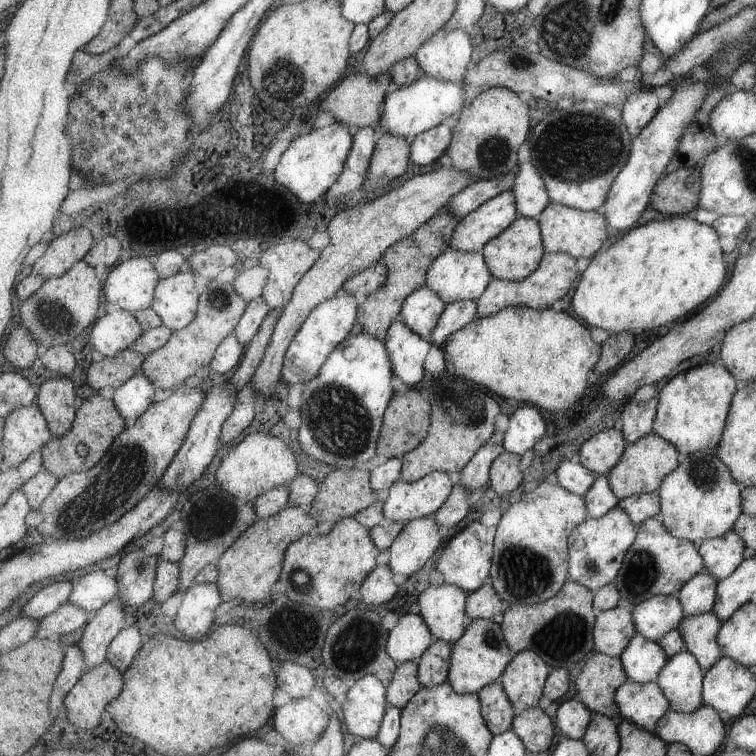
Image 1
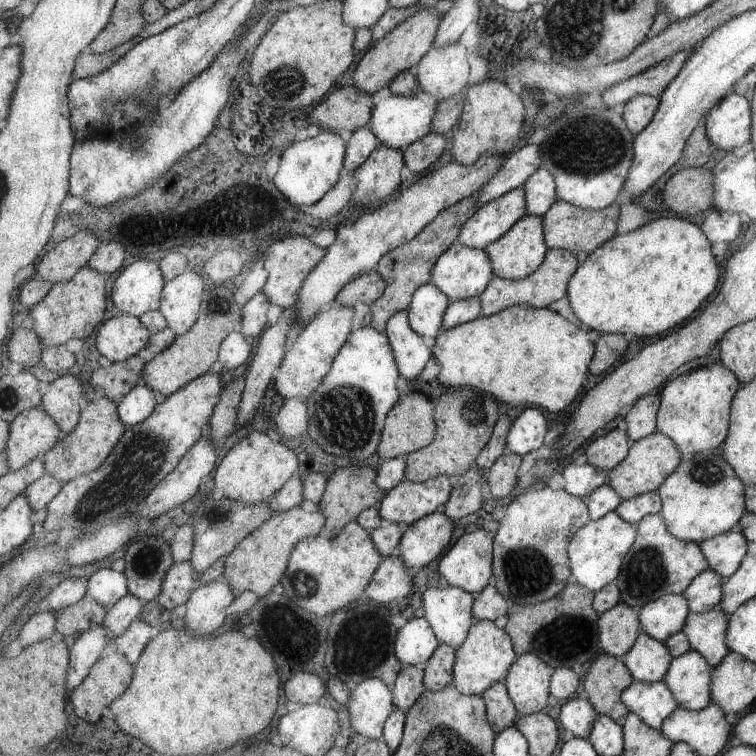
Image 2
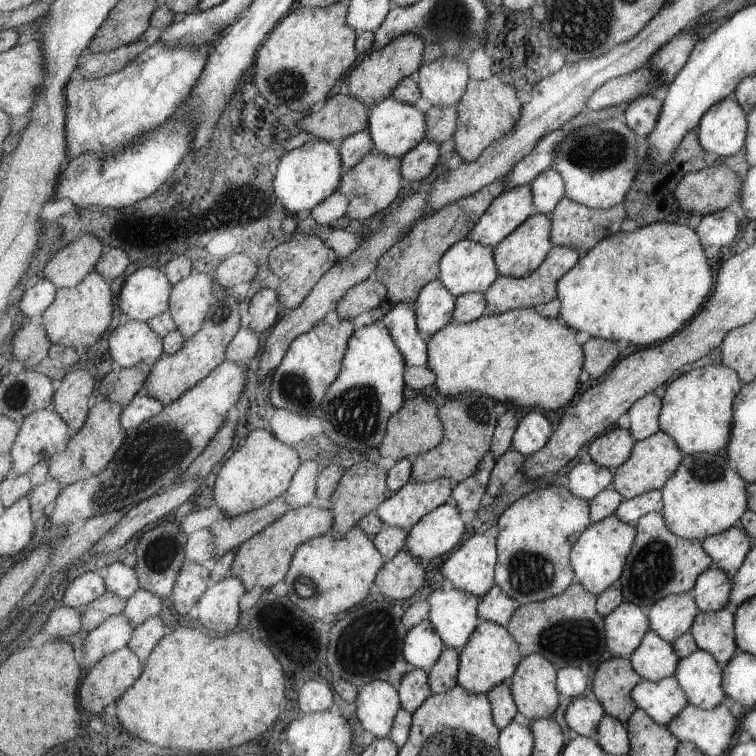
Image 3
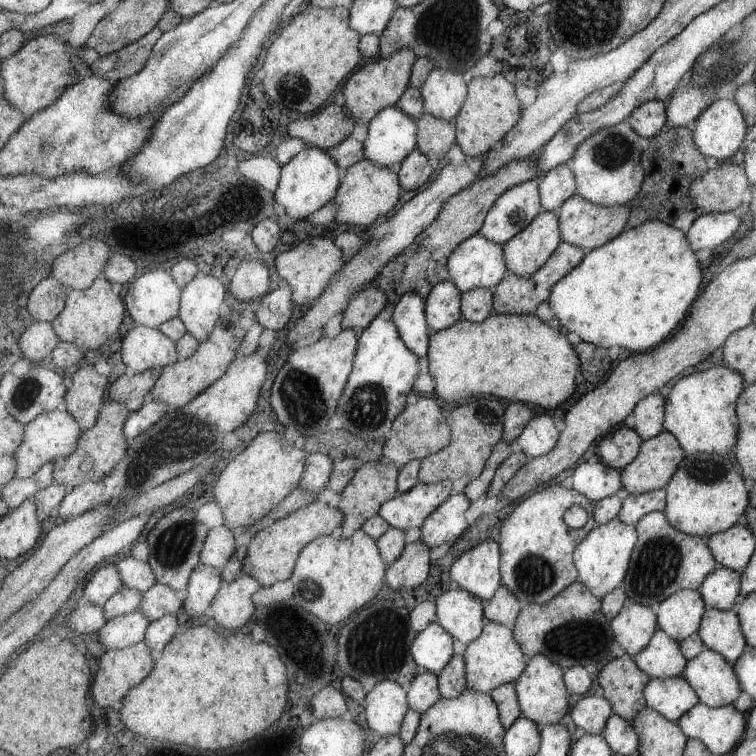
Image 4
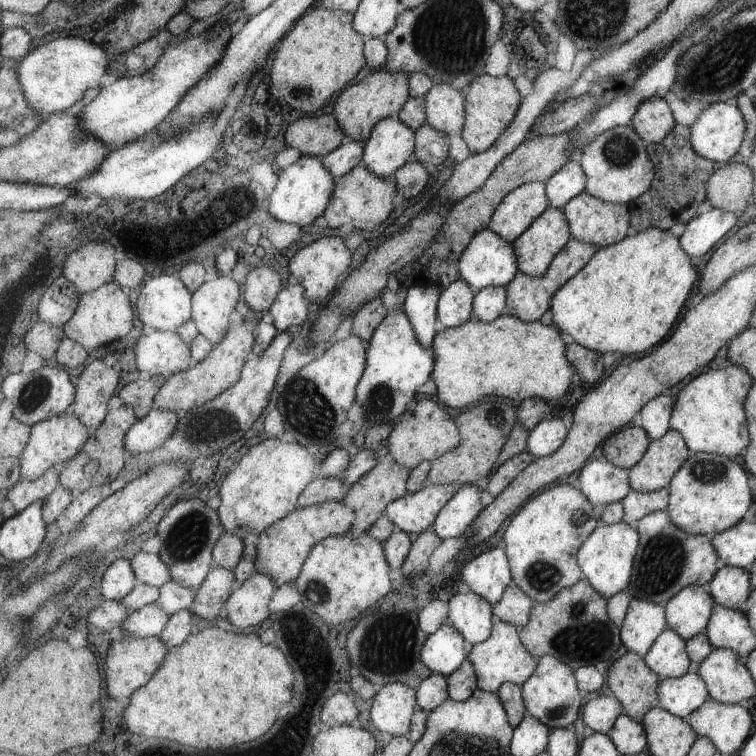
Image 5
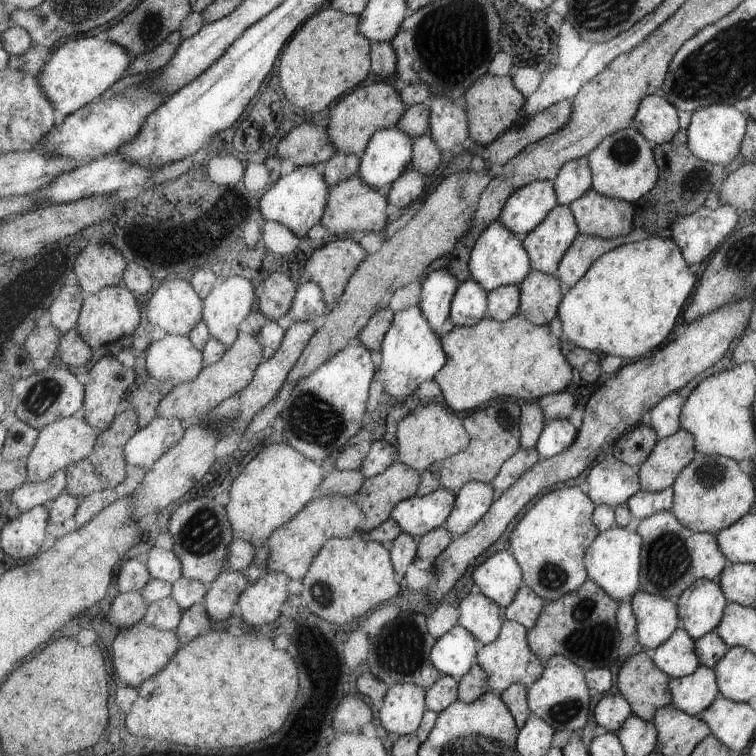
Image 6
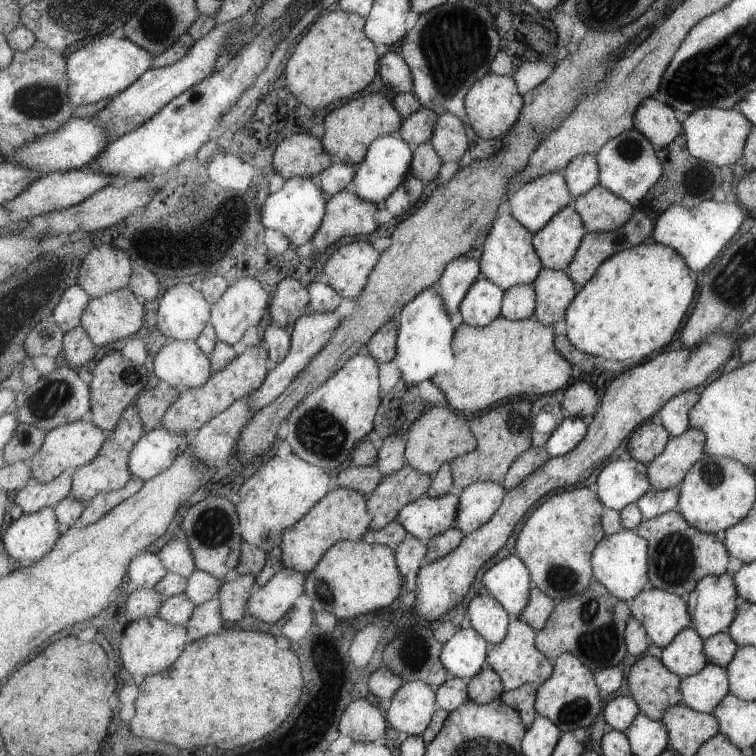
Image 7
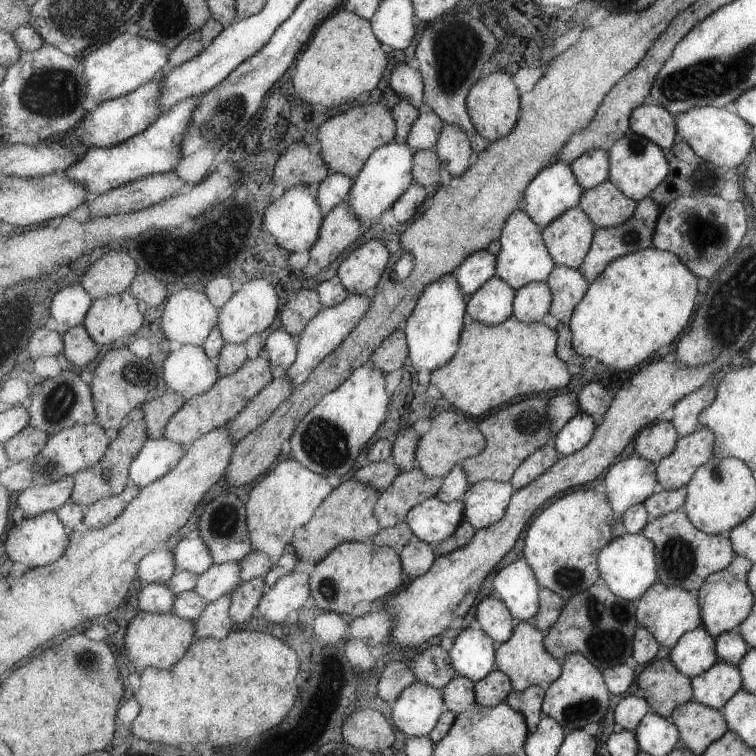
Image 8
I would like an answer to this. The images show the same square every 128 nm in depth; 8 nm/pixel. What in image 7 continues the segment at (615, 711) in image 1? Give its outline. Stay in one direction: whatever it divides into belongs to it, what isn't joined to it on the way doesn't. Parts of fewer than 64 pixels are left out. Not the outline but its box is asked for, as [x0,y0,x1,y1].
[627,655,683,720]

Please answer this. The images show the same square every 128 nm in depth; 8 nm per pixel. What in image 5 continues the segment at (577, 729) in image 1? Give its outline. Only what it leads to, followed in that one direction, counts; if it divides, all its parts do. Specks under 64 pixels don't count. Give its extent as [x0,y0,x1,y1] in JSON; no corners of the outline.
[582,694,625,734]

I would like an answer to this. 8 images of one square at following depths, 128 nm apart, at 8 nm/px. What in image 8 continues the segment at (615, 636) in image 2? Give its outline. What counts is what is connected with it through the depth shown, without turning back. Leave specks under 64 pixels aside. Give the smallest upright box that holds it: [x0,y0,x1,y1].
[637,583,703,650]

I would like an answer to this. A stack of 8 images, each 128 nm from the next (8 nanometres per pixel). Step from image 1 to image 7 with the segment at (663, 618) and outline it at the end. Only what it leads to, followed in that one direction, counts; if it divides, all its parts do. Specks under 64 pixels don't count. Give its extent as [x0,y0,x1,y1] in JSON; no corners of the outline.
[687,573,742,640]

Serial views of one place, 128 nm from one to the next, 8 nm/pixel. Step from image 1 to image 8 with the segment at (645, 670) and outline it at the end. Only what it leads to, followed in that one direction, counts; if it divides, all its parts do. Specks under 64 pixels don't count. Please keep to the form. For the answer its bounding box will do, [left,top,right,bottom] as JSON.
[669,626,721,677]

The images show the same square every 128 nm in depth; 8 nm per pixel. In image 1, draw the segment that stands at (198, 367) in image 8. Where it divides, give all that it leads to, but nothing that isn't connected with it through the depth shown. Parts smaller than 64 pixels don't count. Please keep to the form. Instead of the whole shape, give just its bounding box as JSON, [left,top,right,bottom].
[91,307,144,358]

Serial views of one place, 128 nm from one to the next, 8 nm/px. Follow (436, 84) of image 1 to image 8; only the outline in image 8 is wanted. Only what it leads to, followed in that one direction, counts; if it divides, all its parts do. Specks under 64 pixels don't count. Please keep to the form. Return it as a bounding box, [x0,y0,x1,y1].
[346,140,414,228]

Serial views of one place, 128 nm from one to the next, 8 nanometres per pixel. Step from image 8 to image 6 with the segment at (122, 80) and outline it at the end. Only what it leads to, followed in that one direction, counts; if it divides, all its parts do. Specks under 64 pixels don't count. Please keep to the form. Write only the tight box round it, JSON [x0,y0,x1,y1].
[40,36,133,123]

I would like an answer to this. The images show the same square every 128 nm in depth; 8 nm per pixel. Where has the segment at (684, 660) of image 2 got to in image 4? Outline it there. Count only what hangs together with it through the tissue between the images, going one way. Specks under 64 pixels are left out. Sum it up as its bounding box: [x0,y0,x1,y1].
[683,649,742,707]

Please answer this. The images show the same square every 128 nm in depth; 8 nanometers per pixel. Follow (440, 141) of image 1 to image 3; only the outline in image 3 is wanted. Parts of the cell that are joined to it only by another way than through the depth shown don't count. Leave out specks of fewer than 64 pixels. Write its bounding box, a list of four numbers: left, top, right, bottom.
[402,141,439,182]

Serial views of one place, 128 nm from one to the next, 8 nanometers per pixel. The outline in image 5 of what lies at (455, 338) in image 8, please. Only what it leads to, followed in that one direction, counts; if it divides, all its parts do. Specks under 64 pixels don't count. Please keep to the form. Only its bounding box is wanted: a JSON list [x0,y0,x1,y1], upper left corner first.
[358,308,436,424]

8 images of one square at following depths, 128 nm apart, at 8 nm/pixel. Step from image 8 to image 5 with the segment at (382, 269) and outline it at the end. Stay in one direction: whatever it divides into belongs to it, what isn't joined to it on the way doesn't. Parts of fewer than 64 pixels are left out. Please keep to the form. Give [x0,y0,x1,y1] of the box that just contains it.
[288,236,353,304]

